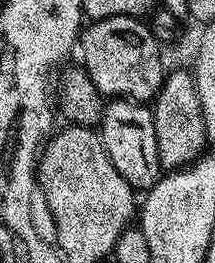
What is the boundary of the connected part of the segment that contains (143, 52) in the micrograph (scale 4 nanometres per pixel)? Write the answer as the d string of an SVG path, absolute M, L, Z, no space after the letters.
M115 16L91 21L83 29L78 52L84 55L83 71L98 86L105 98L119 98L137 102L155 101L166 75L160 57L162 45L143 19L135 16Z

